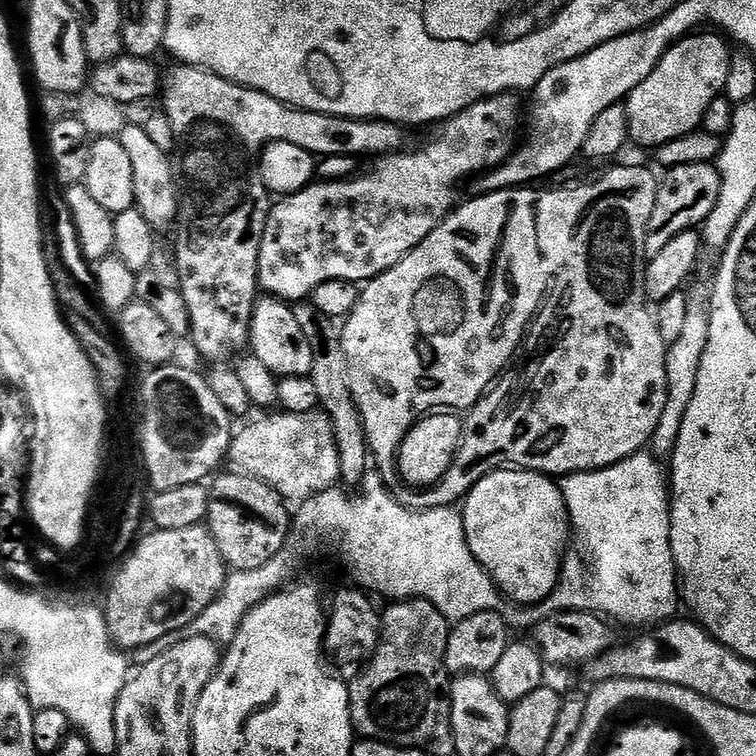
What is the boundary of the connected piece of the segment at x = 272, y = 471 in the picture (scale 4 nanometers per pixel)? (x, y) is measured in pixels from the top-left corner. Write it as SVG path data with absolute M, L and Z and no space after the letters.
M322 410L315 412L286 412L277 411L268 414L265 420L256 420L248 424L244 429L237 431L232 438L232 444L228 447L227 463L233 464L237 473L252 476L256 480L266 482L284 497L285 501L303 502L317 496L319 492L325 492L340 480L340 455L334 438L334 430L330 418Z

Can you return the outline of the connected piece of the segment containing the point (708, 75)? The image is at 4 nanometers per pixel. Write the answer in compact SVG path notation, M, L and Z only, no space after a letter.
M689 34L672 45L658 66L628 95L628 134L633 145L655 150L674 138L697 131L704 123L710 102L721 99L733 53L723 35Z

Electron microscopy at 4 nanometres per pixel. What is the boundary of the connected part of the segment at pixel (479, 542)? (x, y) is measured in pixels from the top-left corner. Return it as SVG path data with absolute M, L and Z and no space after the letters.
M497 470L483 476L472 487L462 504L466 542L474 558L488 572L488 576L513 605L543 604L560 581L566 559L564 547L570 540L570 521L564 495L553 477L527 470Z

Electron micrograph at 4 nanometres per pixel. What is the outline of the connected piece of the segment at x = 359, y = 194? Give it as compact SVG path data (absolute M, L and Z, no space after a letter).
M504 92L501 96L489 96L487 100L480 100L477 104L470 105L465 112L460 112L457 116L452 117L451 120L443 125L444 136L430 141L421 152L416 152L413 156L408 153L408 150L391 156L382 156L373 163L376 165L369 170L368 176L356 176L353 180L332 180L329 184L313 182L307 188L303 188L300 192L295 192L292 196L277 199L273 203L272 209L268 212L266 230L262 234L262 246L258 250L258 278L260 279L260 288L263 291L268 291L265 293L269 297L278 300L304 302L324 283L340 280L359 285L361 282L370 281L376 276L383 274L386 270L398 266L398 262L402 262L402 258L406 258L406 254L410 254L419 244L426 242L426 238L430 238L430 234L434 234L434 230L440 223L452 214L452 209L457 207L458 201L461 199L460 183L463 180L468 180L471 176L480 176L483 172L490 171L491 168L502 167L503 164L505 167L511 161L518 147L516 139L519 136L521 139L522 136L522 128L520 132L520 99L521 97L514 92Z

